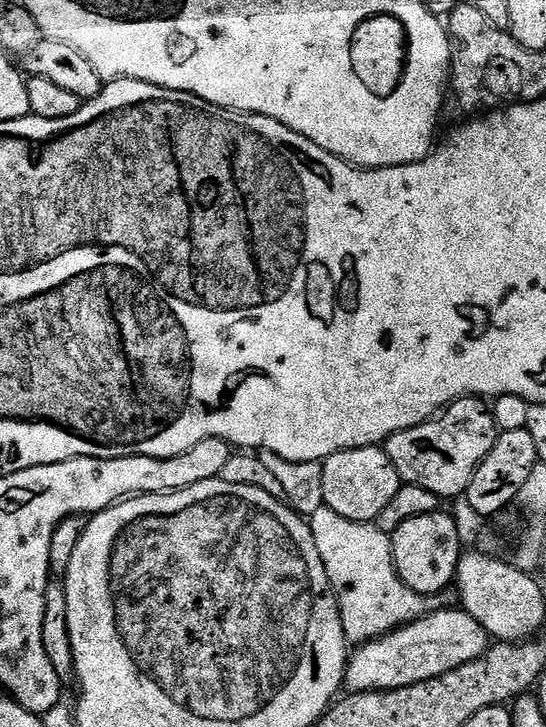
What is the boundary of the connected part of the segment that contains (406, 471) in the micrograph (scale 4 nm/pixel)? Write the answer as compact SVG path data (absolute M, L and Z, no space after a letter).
M463 396L461 400L453 400L431 420L394 433L382 447L390 462L394 462L403 483L422 486L441 498L463 497L470 478L474 478L474 470L478 470L482 458L490 454L497 435L491 407L483 399Z

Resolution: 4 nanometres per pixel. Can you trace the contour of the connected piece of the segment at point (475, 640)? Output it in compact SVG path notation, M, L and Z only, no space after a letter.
M459 606L444 608L441 612L429 611L428 615L418 620L411 620L401 628L379 636L377 640L369 640L361 644L349 655L348 668L344 671L344 682L349 693L353 692L385 692L391 688L414 686L418 682L426 682L430 678L438 678L450 670L458 670L458 666L466 666L466 662L474 662L490 646L488 632L470 614Z

